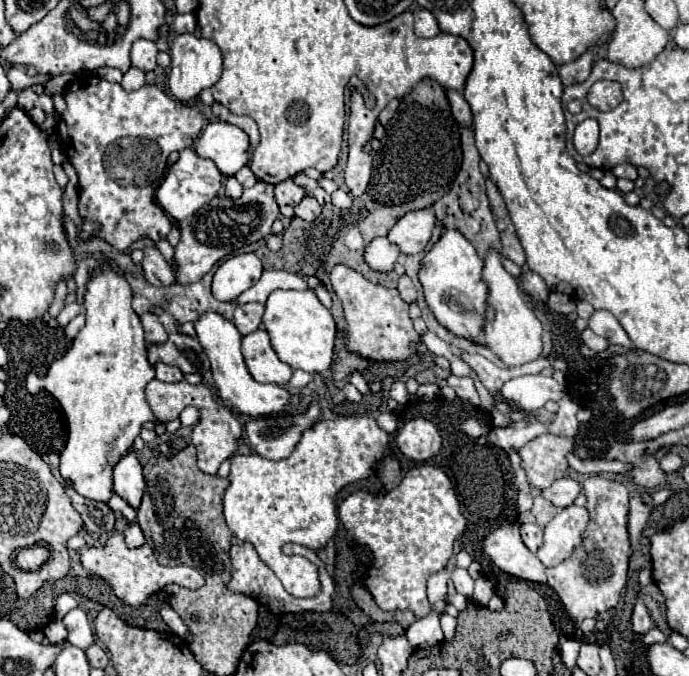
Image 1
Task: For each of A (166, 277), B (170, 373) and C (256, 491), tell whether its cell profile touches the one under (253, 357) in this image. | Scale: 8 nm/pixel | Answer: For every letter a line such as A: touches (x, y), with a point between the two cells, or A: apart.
A: apart
B: apart
C: apart

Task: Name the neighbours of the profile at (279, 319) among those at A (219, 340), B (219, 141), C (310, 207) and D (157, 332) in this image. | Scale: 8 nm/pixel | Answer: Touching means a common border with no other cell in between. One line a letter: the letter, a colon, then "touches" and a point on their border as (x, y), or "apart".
A: apart
B: apart
C: apart
D: apart

